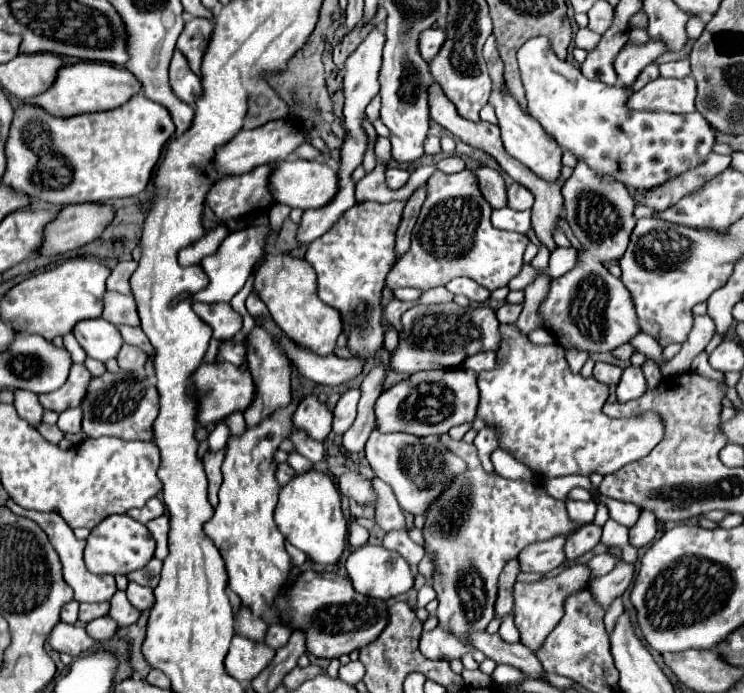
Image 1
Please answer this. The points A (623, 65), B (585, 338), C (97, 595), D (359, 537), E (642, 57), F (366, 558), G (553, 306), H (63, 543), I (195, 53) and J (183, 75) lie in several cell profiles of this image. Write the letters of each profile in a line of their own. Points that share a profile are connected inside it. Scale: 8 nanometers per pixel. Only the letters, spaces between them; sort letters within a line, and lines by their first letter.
A E
B G
C H
D
F
I
J

